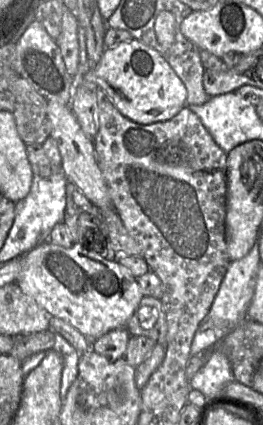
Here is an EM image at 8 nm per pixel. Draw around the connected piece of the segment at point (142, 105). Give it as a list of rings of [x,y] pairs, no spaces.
[[[136,39],[106,48],[95,75],[96,87],[107,94],[118,111],[141,125],[170,120],[186,105],[187,90],[181,79],[155,49]]]

